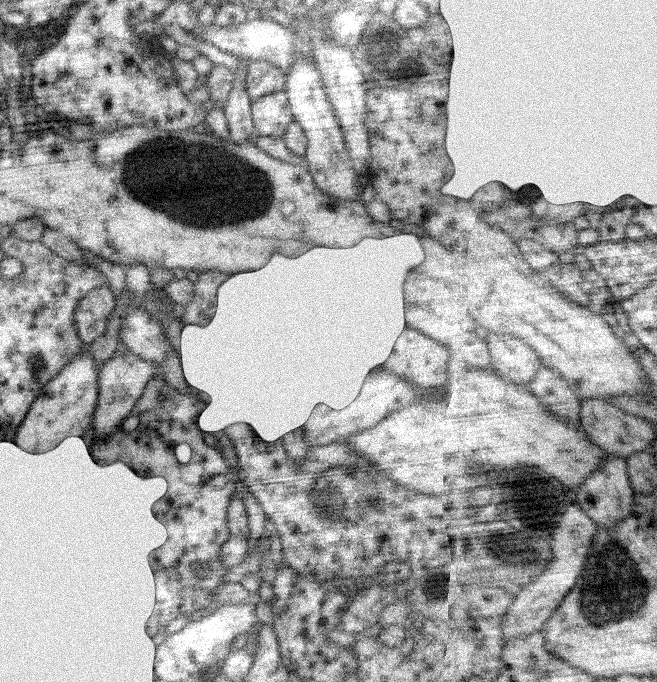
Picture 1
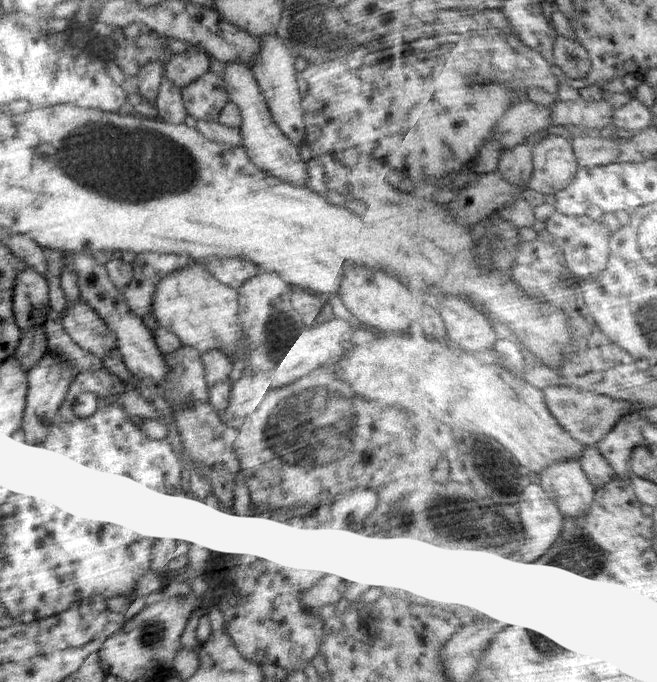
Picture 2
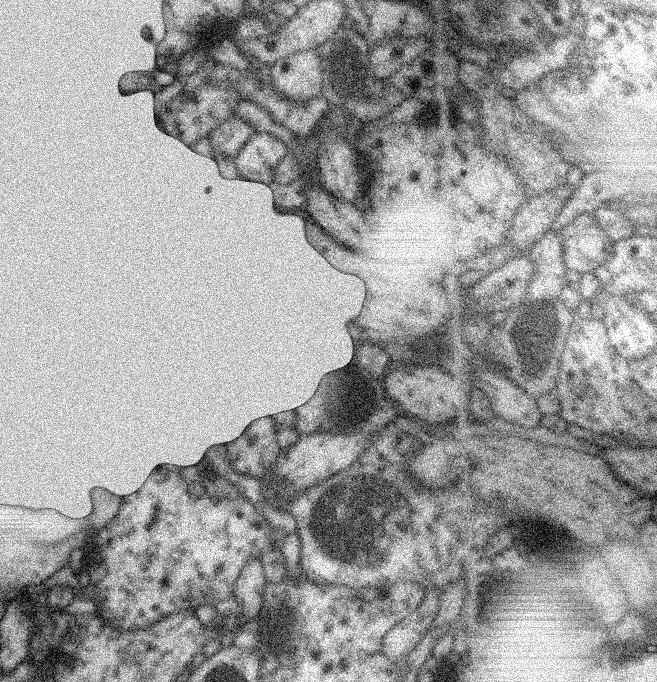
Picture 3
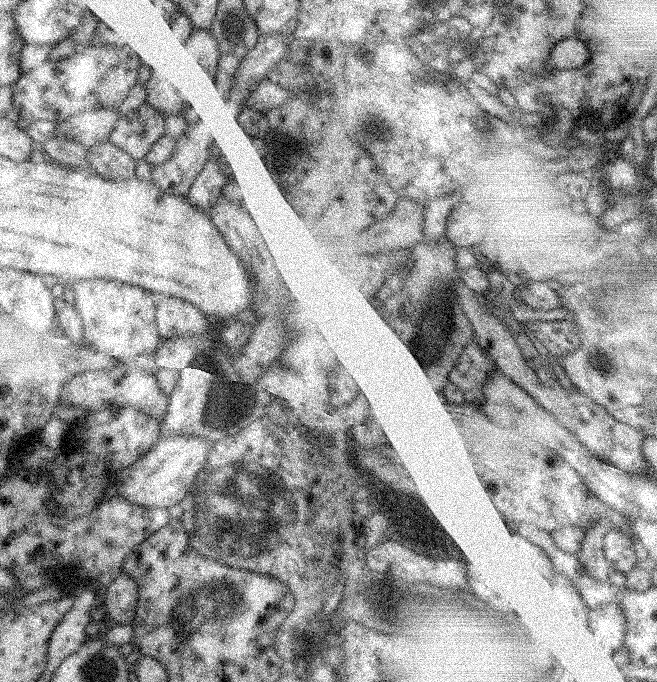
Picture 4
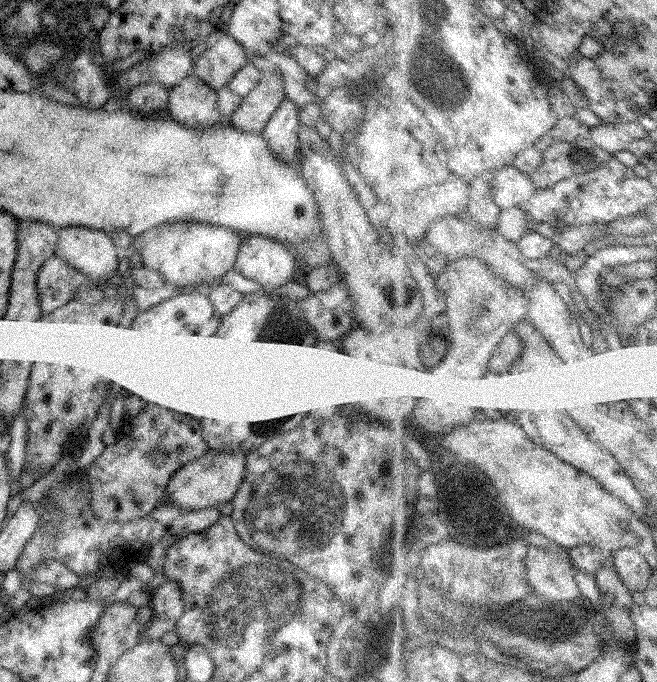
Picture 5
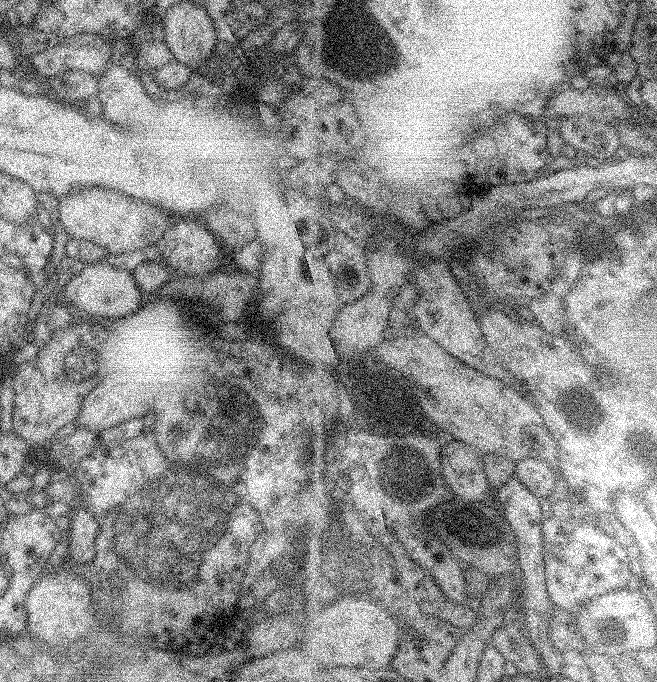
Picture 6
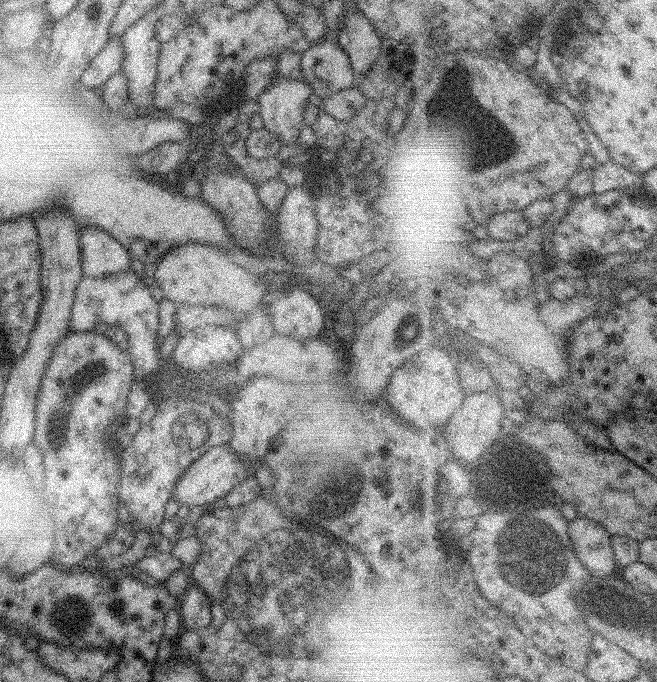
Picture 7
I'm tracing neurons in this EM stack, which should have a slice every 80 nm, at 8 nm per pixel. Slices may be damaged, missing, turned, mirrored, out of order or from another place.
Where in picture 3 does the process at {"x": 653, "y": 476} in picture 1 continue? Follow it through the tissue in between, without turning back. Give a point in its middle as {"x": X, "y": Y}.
{"x": 656, "y": 543}

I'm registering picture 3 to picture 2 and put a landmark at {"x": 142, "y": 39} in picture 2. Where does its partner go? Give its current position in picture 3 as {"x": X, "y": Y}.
{"x": 191, "y": 100}

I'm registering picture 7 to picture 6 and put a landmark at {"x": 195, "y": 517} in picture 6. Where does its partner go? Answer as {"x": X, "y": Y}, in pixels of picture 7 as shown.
{"x": 310, "y": 578}

